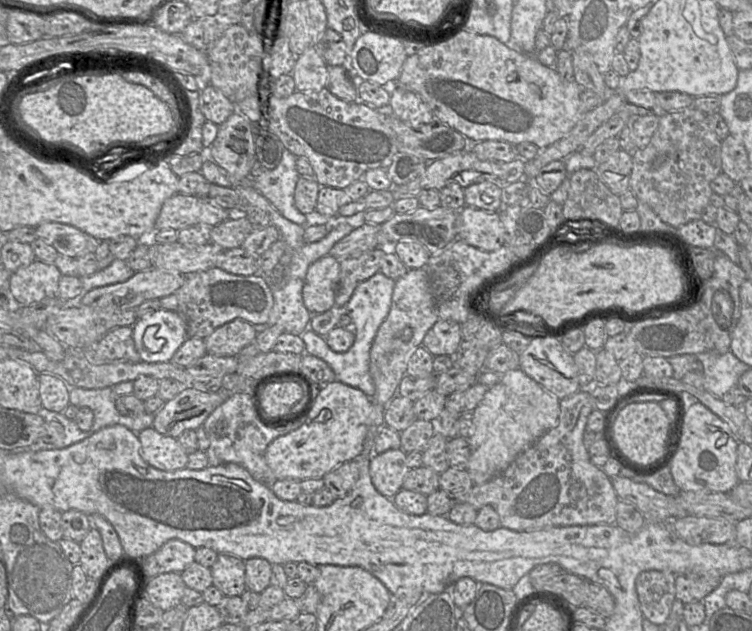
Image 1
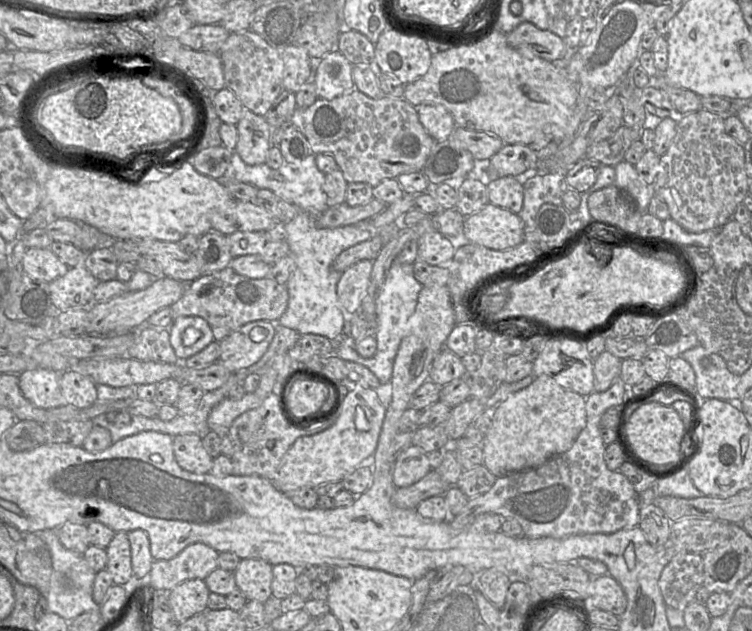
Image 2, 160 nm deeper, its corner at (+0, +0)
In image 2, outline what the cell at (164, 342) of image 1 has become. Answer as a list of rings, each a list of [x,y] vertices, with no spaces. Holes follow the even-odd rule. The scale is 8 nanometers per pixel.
[[[198,316],[175,317],[168,331],[171,346],[180,362],[214,341],[209,323]]]

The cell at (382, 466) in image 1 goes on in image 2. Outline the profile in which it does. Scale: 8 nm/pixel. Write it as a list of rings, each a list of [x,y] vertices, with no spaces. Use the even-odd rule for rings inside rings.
[[[409,446],[396,457],[392,467],[395,488],[409,487],[431,471],[427,453],[416,446]]]

